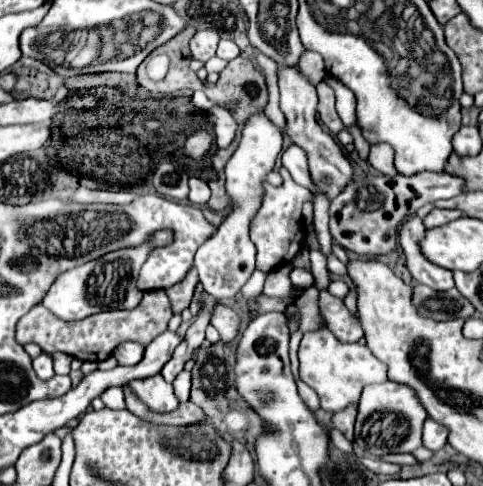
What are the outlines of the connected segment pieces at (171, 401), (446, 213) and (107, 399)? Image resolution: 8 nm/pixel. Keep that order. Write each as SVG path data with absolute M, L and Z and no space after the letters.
M162 374L144 380L134 380L130 382L130 386L136 392L136 396L142 402L146 402L148 408L154 412L170 412L178 408L178 398L174 394L174 388L162 378Z
M434 208L428 216L426 216L426 220L424 220L424 226L430 230L430 228L438 228L438 226L444 226L444 224L448 224L448 222L452 222L452 220L456 220L456 218L460 218L462 216L462 212L460 210L438 210L438 208Z
M110 386L110 390L104 390L100 398L102 398L102 402L104 402L108 408L114 408L114 410L122 410L122 408L126 408L122 388L118 388L118 386Z

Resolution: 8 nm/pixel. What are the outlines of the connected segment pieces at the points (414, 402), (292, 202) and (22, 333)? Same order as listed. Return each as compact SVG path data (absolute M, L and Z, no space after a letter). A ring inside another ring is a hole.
M390 380L382 384L372 384L364 388L360 398L354 442L374 456L390 452L414 452L418 446L422 446L422 422L426 418L428 414L418 402L418 396L412 388ZM384 412L392 414L392 418L380 418L380 414Z
M280 168L280 174L284 178L280 188L274 188L266 184L262 206L254 214L250 222L250 238L256 246L256 268L270 272L272 268L280 266L282 262L290 262L304 246L304 226L302 226L302 204L306 200L314 200L310 190L302 188L290 178L290 172L286 168Z
M164 290L144 292L142 302L132 310L104 310L100 314L92 314L90 318L76 320L76 322L58 320L58 316L50 314L50 310L46 310L44 306L34 306L34 310L30 310L18 322L18 342L20 344L34 342L46 354L66 352L80 360L106 358L114 352L116 346L124 342L138 342L142 346L148 346L158 334L168 330L170 318L172 318L170 300L166 298Z

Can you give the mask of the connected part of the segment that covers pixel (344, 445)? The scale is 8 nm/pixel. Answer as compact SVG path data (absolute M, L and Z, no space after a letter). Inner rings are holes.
M332 428L332 430L329 431L329 436L331 443L336 446L336 448L347 454L353 453L352 442L347 440L340 431Z

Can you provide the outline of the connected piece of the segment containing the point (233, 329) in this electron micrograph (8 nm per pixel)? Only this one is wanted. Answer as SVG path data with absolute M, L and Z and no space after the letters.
M218 304L216 310L214 310L214 316L212 316L212 326L220 332L222 342L228 344L240 332L240 316L232 308L228 308L224 304Z

